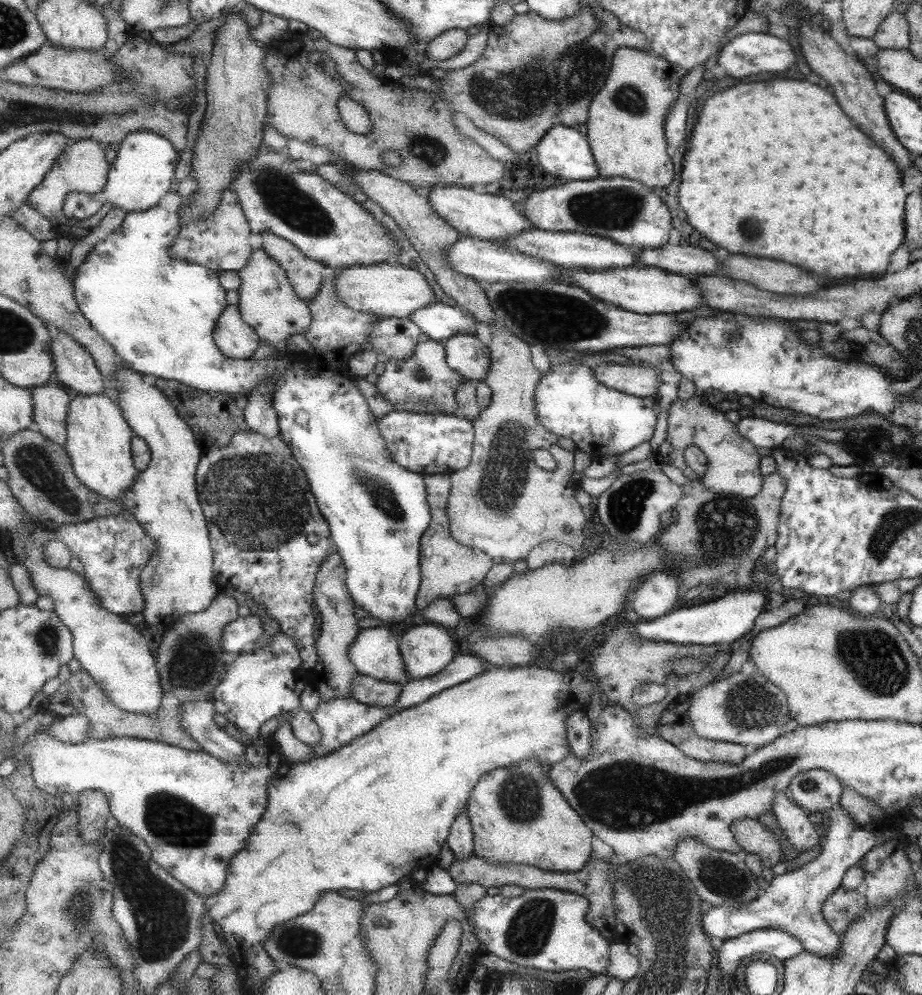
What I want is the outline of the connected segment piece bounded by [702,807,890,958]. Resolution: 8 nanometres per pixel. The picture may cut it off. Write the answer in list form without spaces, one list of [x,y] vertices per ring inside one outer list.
[[[841,807],[830,808],[824,814],[828,819],[828,830],[819,854],[794,871],[775,875],[768,882],[763,894],[758,895],[755,900],[739,906],[713,906],[705,909],[702,928],[707,936],[723,941],[755,929],[776,928],[800,940],[803,950],[814,953],[815,956],[835,958],[840,954],[839,935],[823,920],[820,906],[826,896],[839,886],[845,870],[853,866],[871,847],[875,847],[875,844],[887,844],[890,836],[885,833],[879,840],[877,834],[854,825],[847,811]]]

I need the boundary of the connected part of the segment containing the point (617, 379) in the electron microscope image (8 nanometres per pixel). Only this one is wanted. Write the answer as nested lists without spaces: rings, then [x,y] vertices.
[[[638,362],[632,366],[607,363],[594,367],[594,375],[609,389],[630,393],[631,396],[657,396],[659,373],[645,363]]]

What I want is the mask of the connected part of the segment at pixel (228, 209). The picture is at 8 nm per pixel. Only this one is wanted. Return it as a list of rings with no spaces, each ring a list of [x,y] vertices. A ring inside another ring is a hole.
[[[231,188],[223,191],[223,198],[218,210],[213,217],[207,217],[205,221],[193,221],[185,225],[181,222],[182,232],[172,246],[172,255],[182,259],[206,265],[211,270],[218,272],[233,271],[240,272],[247,268],[250,258],[253,256],[251,246],[250,221],[243,210],[238,194]]]

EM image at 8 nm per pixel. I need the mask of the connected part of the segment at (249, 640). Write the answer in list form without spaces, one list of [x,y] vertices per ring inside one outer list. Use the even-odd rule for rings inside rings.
[[[249,614],[240,616],[225,628],[224,646],[227,652],[248,653],[263,637],[263,620],[260,616]]]

